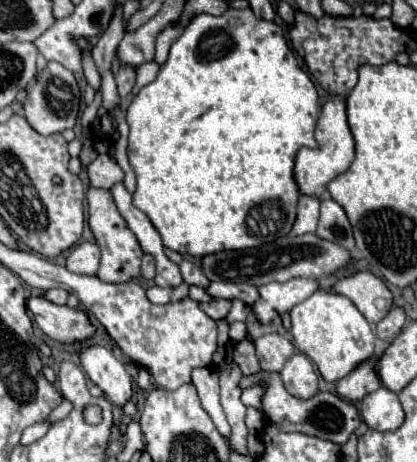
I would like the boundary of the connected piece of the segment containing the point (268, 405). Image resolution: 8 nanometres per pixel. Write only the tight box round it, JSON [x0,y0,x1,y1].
[240,373,360,445]

